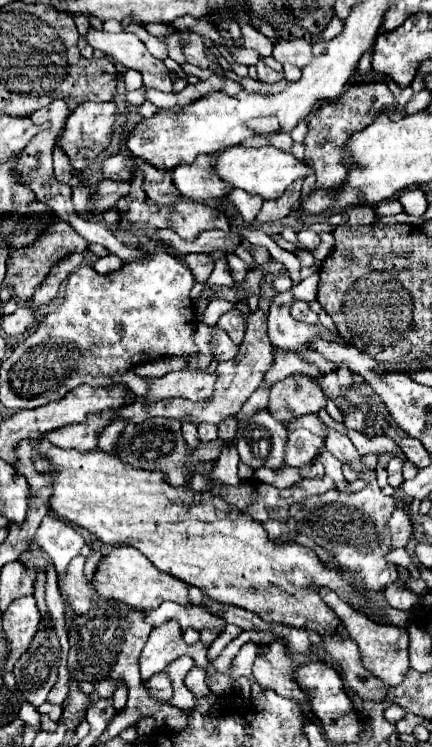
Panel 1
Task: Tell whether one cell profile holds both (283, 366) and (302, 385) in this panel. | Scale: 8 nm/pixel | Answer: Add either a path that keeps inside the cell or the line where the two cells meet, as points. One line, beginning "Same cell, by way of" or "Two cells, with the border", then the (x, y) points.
Two cells, with the border (270, 388), (274, 386), (276, 382), (285, 380), (287, 377), (304, 374)

